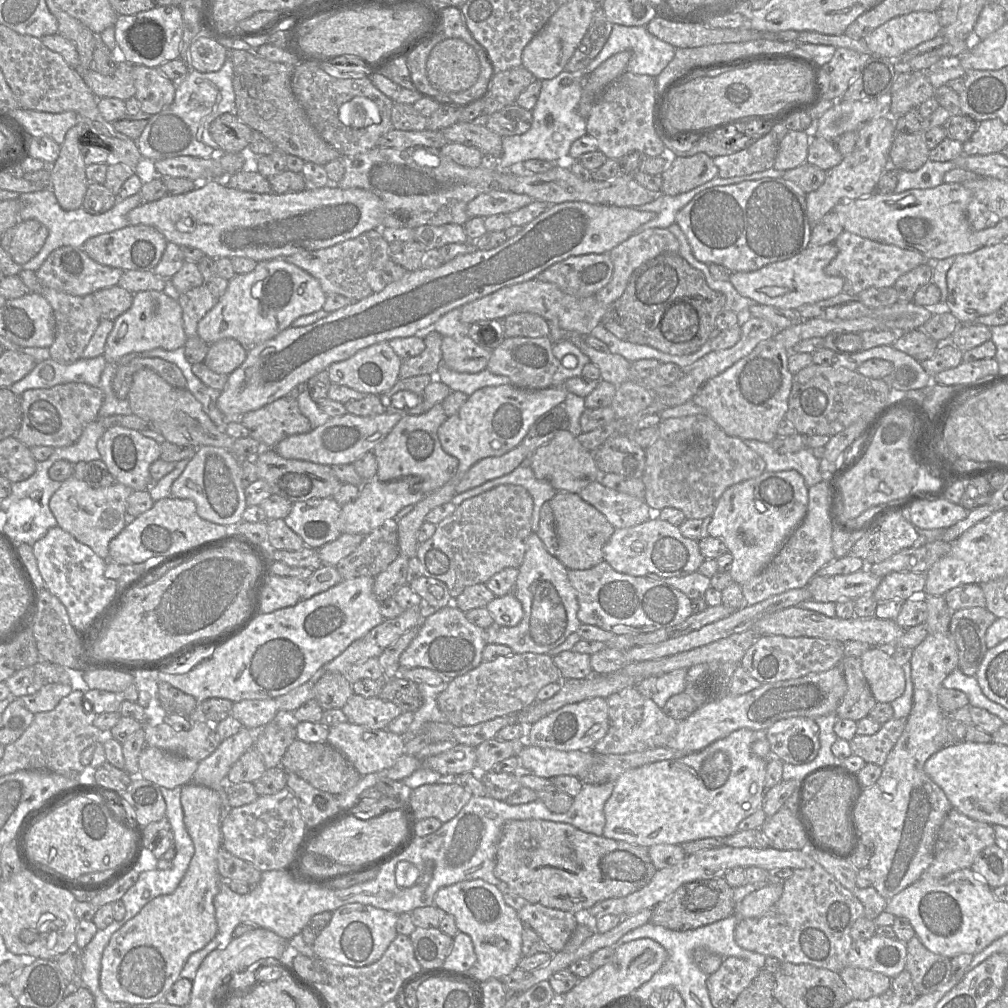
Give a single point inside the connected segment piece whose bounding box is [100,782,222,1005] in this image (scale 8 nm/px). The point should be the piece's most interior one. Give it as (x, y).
(143, 959)

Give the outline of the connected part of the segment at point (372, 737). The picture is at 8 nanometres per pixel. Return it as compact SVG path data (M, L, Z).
M350 722L330 727L327 743L343 753L361 776L389 768L405 754L404 737L388 731L387 728L371 729Z

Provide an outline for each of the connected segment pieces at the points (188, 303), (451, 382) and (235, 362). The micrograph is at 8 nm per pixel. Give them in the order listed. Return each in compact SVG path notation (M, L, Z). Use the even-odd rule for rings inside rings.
M206 283L179 294L178 303L182 309L183 327L187 338L198 335L198 322L217 301L218 299L211 294Z
M443 363L436 371L436 379L446 384L451 391L470 396L478 389L488 386L511 384L508 377L491 373L487 368L478 373L460 373L449 369Z
M233 338L210 344L203 363L218 374L231 374L245 361L247 348Z

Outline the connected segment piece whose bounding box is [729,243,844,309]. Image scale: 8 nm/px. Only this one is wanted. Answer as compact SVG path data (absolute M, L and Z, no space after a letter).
M828 243L822 246L808 246L796 256L750 272L732 272L729 282L738 293L756 303L771 305L782 309L797 309L801 305L815 303L840 294L844 280L828 276L825 267L836 257L837 246Z

